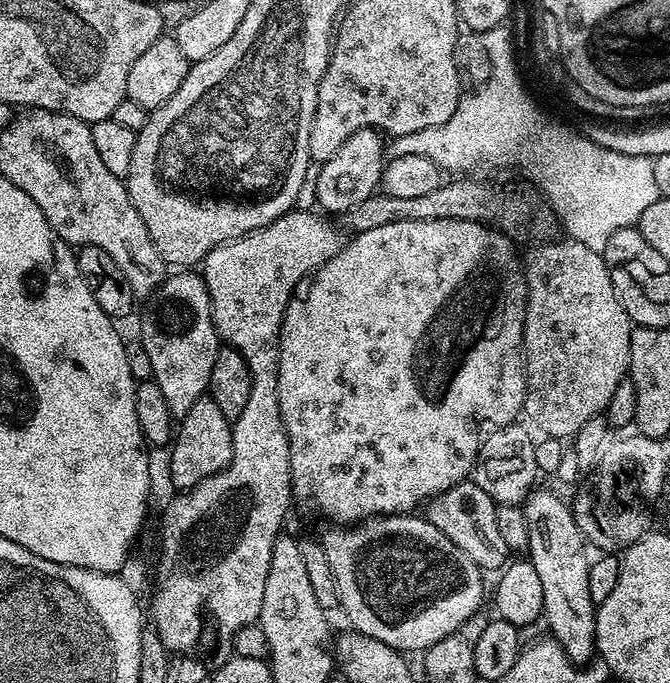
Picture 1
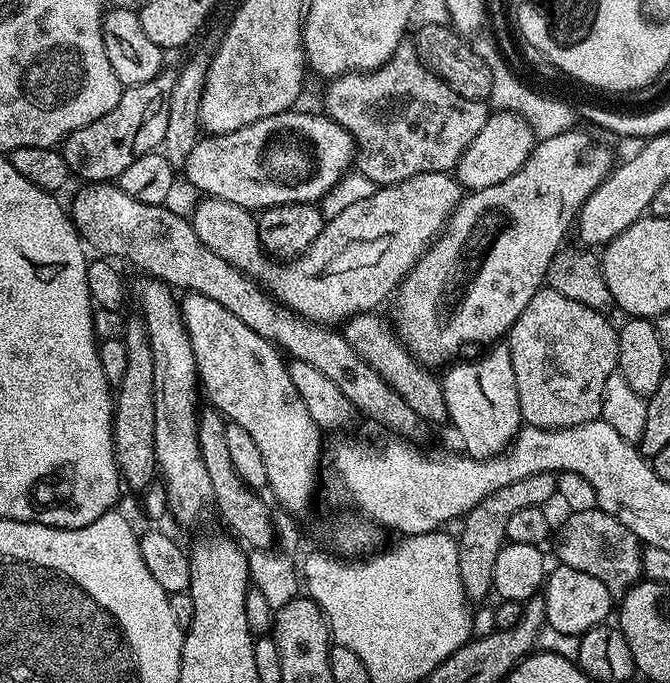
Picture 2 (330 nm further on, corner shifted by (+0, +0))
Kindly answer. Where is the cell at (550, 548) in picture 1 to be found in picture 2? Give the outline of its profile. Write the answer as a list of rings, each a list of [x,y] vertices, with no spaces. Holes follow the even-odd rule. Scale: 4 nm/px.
[[[493,343],[485,352],[488,353],[477,360],[461,359],[456,362],[461,364],[453,363],[442,376],[448,420],[464,443],[463,451],[475,460],[503,452],[522,427],[518,382],[514,382],[514,362],[510,362],[507,343]]]

